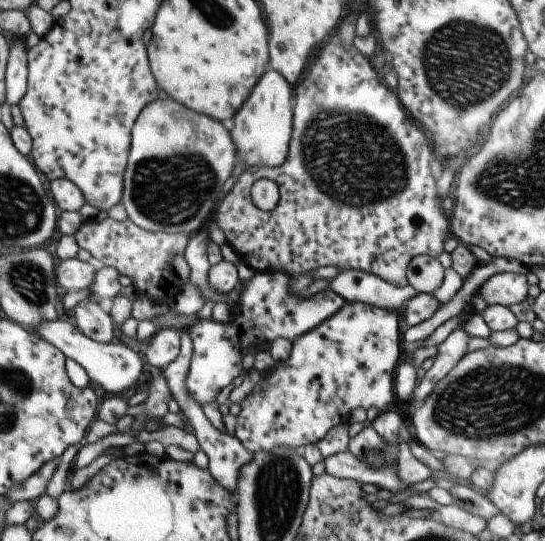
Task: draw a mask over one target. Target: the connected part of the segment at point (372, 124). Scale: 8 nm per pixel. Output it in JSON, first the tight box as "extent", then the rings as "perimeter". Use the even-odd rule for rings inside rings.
{"extent":[216,27,450,287],"perimeter":[[[338,27],[330,34],[324,42],[324,46],[320,46],[316,58],[310,62],[306,76],[298,82],[294,90],[292,100],[296,98],[296,102],[292,104],[292,122],[291,133],[288,143],[288,150],[282,164],[278,168],[247,168],[236,178],[236,181],[220,200],[218,210],[216,210],[216,224],[224,233],[225,242],[237,254],[237,256],[248,266],[252,272],[261,272],[262,270],[270,271],[274,268],[282,268],[284,272],[290,272],[290,275],[301,274],[320,266],[334,266],[341,272],[344,270],[354,270],[370,273],[382,280],[397,287],[407,285],[406,267],[409,266],[410,260],[418,255],[433,256],[435,259],[443,251],[442,243],[444,239],[450,236],[450,227],[447,223],[447,216],[442,212],[440,206],[440,198],[436,192],[436,181],[432,176],[432,168],[430,168],[430,160],[435,151],[430,144],[428,135],[419,128],[413,119],[407,116],[402,104],[400,104],[396,91],[390,90],[388,86],[382,82],[381,73],[373,68],[369,62],[369,58],[361,54],[352,44],[348,48],[341,45],[338,35]],[[259,178],[268,178],[275,182],[278,188],[279,198],[274,208],[268,212],[262,211],[255,207],[250,201],[250,186]],[[292,244],[300,244],[300,254],[304,254],[302,258],[294,258],[294,250]],[[280,250],[284,250],[284,254],[288,256],[278,256]]]}

